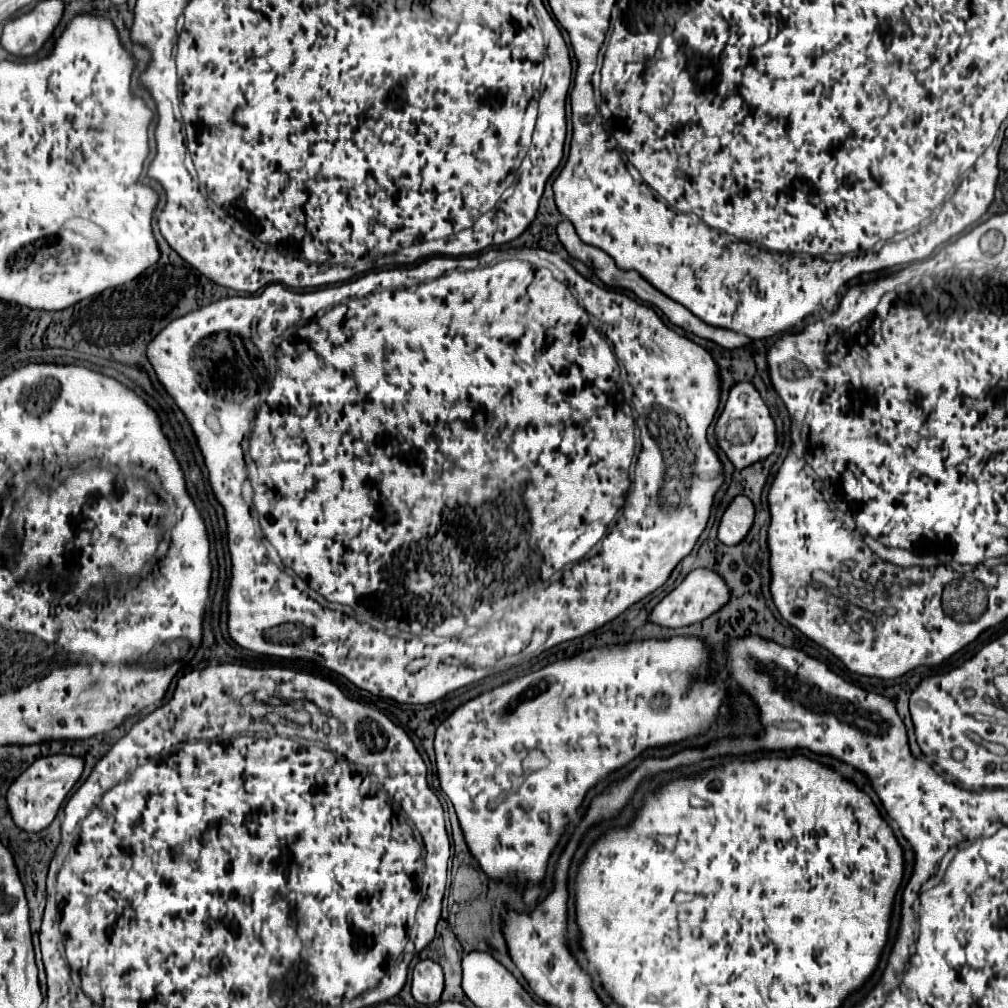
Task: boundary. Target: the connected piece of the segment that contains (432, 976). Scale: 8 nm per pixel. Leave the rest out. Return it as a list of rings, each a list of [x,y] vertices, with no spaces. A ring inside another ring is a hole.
[[[422,959],[412,971],[412,997],[420,1005],[436,1005],[444,989],[442,967],[432,959]]]

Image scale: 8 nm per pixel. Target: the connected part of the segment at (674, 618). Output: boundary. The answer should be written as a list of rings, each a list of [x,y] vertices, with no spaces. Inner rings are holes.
[[[694,569],[686,575],[686,579],[668,593],[650,613],[650,621],[662,627],[686,627],[698,621],[708,619],[712,613],[720,611],[730,601],[730,587],[728,583],[712,569]]]

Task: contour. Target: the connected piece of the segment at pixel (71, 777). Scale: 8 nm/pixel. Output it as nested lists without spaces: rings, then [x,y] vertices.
[[[50,755],[34,761],[8,789],[6,799],[8,799],[8,809],[12,813],[14,823],[28,833],[38,833],[46,829],[54,821],[72,785],[80,779],[82,769],[84,769],[84,761],[72,755]]]

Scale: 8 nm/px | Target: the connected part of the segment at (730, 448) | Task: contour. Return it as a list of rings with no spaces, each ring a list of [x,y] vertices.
[[[736,383],[730,389],[726,407],[716,423],[714,433],[718,435],[718,445],[722,451],[728,455],[728,459],[734,463],[736,469],[746,469],[768,455],[774,453],[776,449],[776,425],[770,415],[770,409],[762,401],[758,389],[752,383]]]

